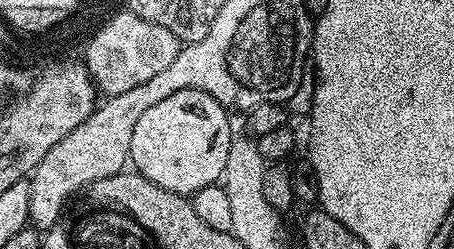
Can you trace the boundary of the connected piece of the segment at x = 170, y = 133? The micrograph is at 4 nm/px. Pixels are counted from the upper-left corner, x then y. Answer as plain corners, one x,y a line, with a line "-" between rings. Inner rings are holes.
184,89
175,91
175,95
167,95
167,99
155,103
155,107
147,107
139,123
135,123
135,135
131,135
129,152
132,168
151,179
151,183
178,195
195,195
201,189
216,186
227,163
227,151
231,151
231,143
235,140
235,132
229,126
228,116
230,114
225,106
211,99
207,91

